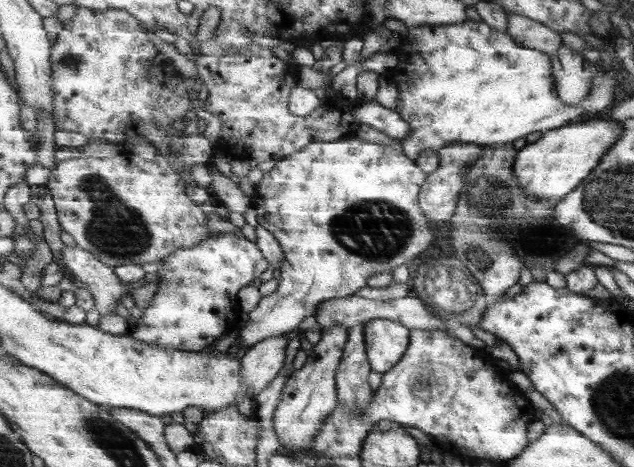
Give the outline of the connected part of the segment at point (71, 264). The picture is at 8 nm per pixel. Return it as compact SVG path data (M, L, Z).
M67 245L62 259L68 274L85 284L92 292L100 316L116 313L118 301L122 301L127 293L130 294L131 289L126 287L124 280L116 275L112 267L102 263L80 246Z

